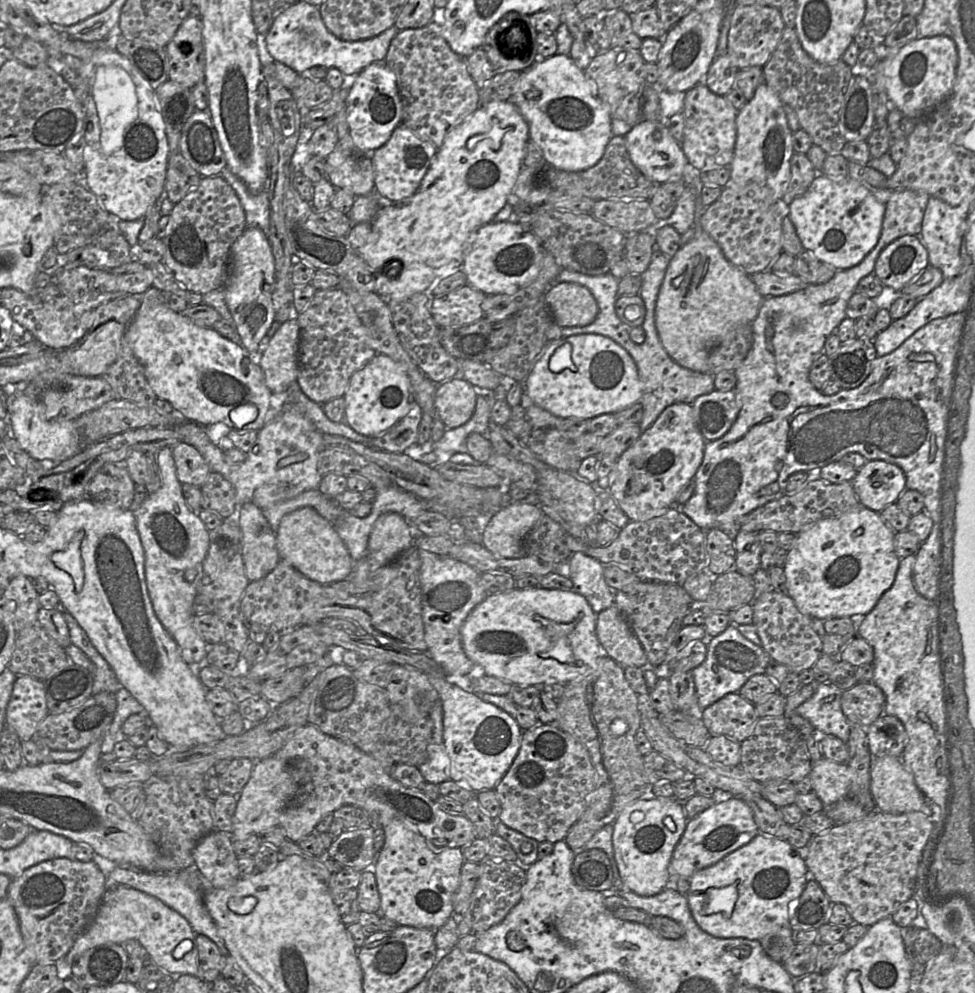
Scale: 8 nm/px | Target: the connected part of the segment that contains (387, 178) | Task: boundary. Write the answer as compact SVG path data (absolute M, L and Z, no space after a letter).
M400 123L389 140L370 154L374 170L374 192L383 203L399 203L411 197L419 188L436 152L437 148L431 142L420 138Z

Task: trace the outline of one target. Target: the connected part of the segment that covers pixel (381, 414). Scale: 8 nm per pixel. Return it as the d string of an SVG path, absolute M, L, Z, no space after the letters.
M375 354L354 372L344 392L344 421L355 432L375 437L389 431L407 413L410 385L402 365L383 354Z

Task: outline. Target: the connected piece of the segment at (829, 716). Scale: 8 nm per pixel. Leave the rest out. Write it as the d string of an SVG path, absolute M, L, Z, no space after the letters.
M830 682L818 683L815 693L795 712L807 719L821 735L833 735L848 742L851 724L841 708L843 690Z

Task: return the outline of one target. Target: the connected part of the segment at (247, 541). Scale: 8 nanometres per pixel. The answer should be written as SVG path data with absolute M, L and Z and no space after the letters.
M251 502L239 507L240 548L245 573L250 582L270 573L280 562L276 533L262 510Z

